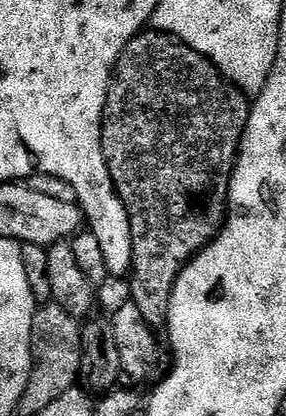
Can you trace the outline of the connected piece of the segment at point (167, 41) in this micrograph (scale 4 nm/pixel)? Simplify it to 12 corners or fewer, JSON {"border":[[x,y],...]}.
{"border":[[143,30],[102,149],[130,215],[129,299],[166,324],[222,231],[252,100]]}

